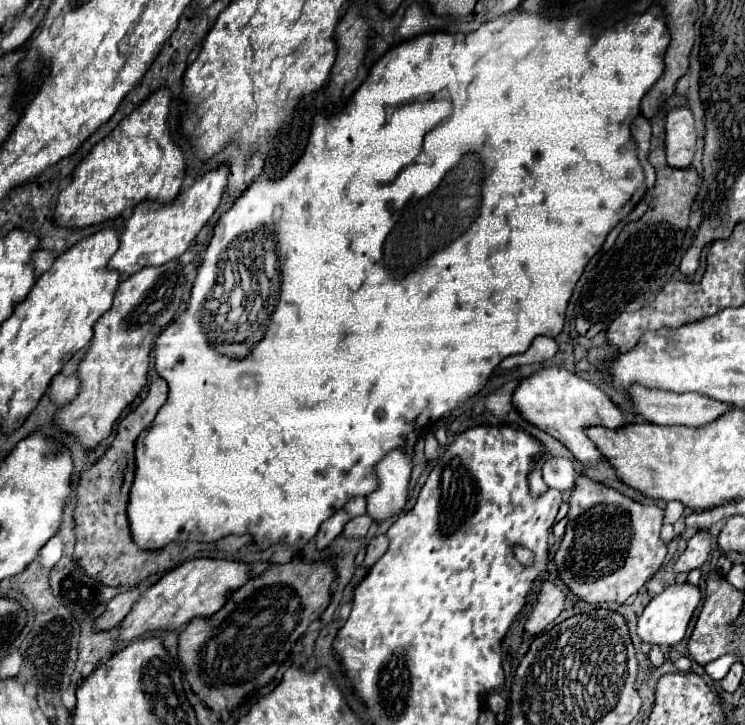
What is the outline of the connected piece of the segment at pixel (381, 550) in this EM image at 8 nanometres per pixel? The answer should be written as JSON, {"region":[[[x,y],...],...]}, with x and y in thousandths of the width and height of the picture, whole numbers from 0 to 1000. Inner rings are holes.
{"region":[[[517,737],[509,738],[505,742],[501,742],[493,753],[493,764],[490,764],[490,772],[487,772],[487,783],[495,786],[517,761],[519,761],[519,753],[522,753],[522,745]]]}

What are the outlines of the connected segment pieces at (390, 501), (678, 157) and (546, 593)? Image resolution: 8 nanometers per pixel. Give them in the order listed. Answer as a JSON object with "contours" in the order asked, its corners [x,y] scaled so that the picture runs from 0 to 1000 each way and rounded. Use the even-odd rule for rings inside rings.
{"contours":[[[[528,621],[506,640],[503,651],[509,673],[493,684],[493,709],[498,717],[514,720],[525,712],[533,712],[544,701],[552,637],[554,634],[544,629],[544,621]]],[[[903,149],[893,168],[893,210],[901,232],[925,232],[933,212],[933,168],[925,149]]],[[[732,803],[721,822],[721,833],[715,836],[715,844],[705,858],[705,872],[710,874],[729,872],[750,850],[750,844],[756,841],[756,830],[758,830],[756,817],[742,803]]]]}

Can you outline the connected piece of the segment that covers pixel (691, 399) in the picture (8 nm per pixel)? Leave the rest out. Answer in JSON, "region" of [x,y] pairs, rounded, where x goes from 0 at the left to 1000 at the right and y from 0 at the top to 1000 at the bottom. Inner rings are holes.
{"region":[[[847,532],[844,538],[847,557],[855,571],[860,571],[868,582],[877,585],[917,585],[917,588],[946,588],[957,579],[962,579],[968,571],[979,566],[979,557],[941,546],[941,543],[903,543],[903,541],[885,541],[885,538],[868,538],[863,532]]]}

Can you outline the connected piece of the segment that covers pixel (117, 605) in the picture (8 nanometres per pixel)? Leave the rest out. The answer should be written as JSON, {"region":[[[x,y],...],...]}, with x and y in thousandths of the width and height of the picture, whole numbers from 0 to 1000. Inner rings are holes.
{"region":[[[173,811],[168,817],[160,817],[146,830],[146,836],[141,839],[141,844],[128,855],[125,869],[128,872],[141,872],[141,869],[149,869],[149,866],[160,863],[165,858],[165,852],[173,847],[173,841],[181,833],[181,828],[187,825],[187,819],[189,819],[187,811]]]}

